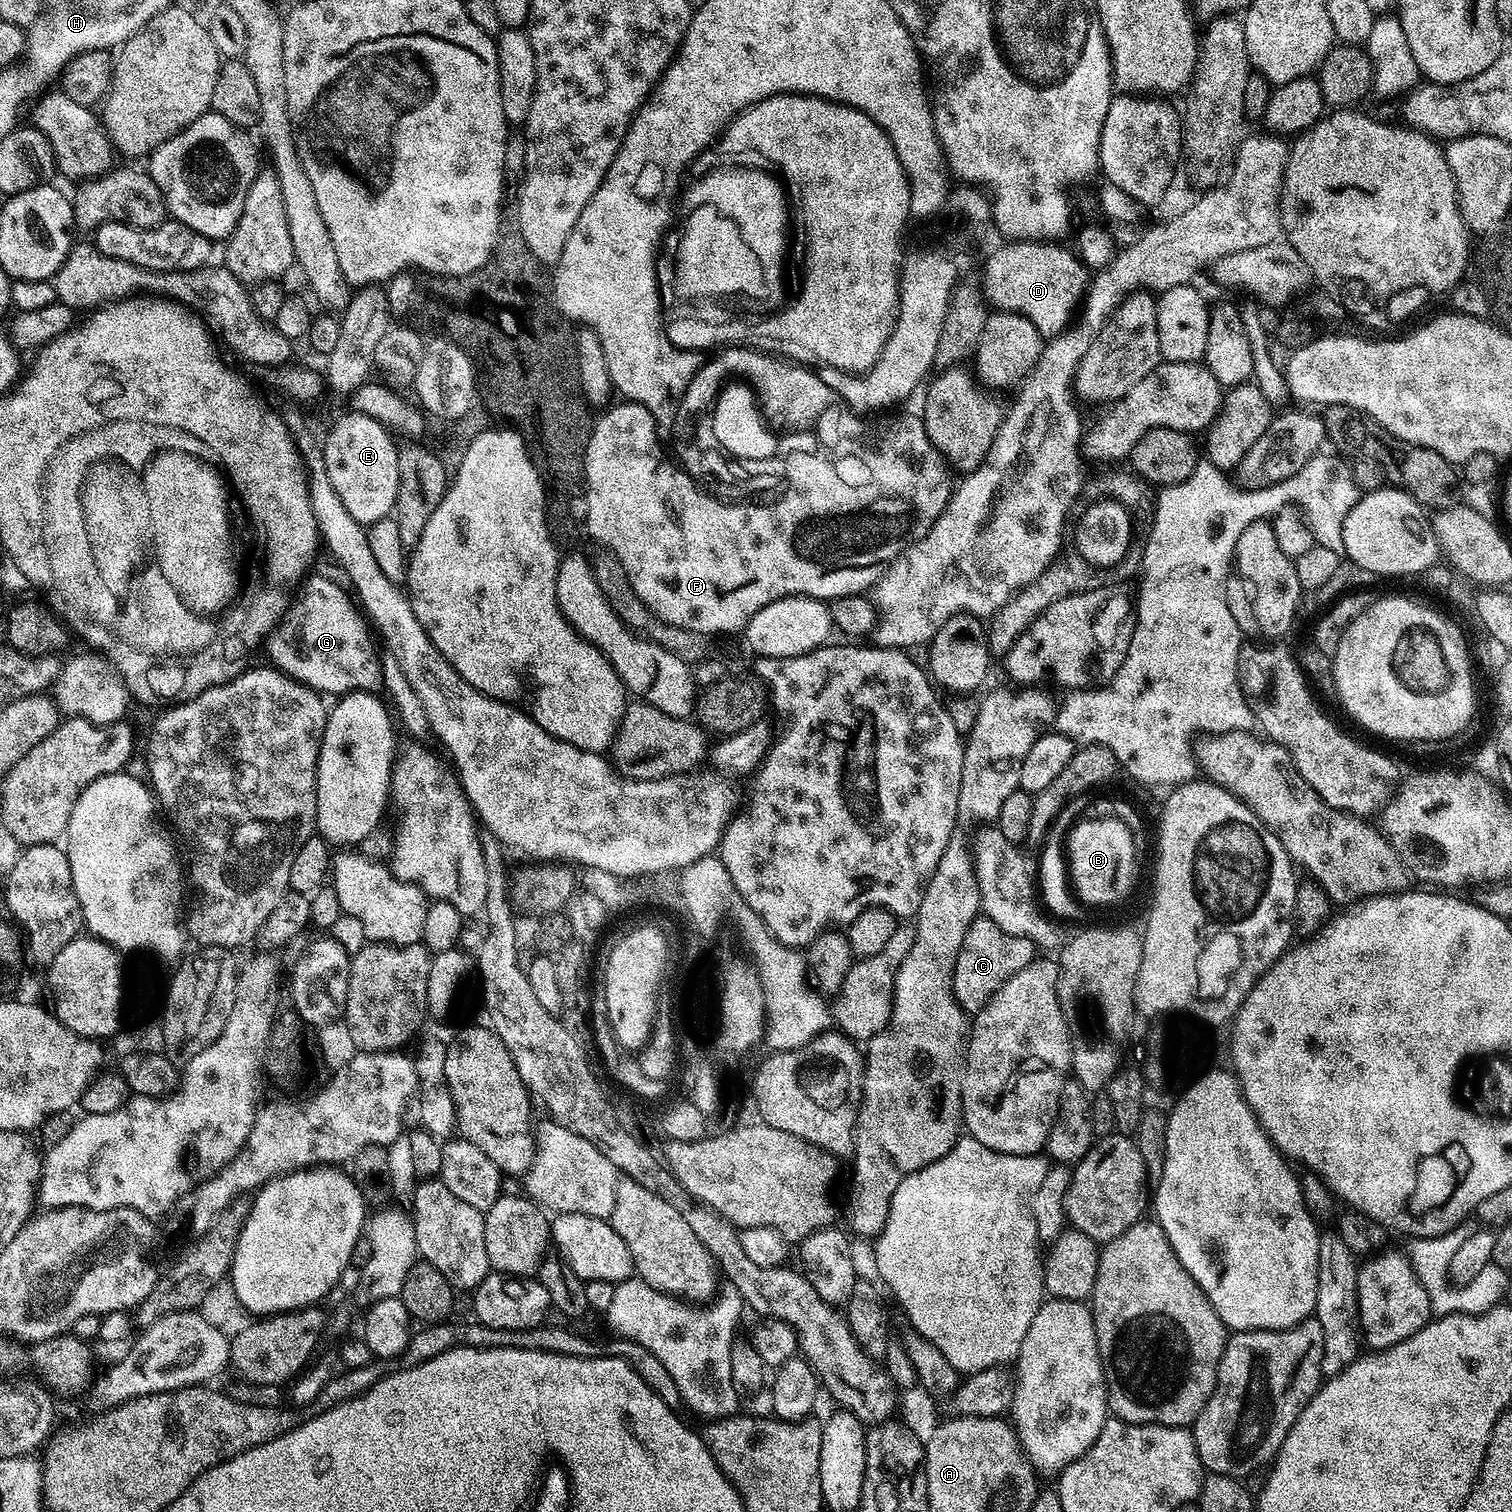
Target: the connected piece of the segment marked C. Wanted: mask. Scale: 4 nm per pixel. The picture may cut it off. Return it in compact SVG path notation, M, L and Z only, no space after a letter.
M977 916L966 932L966 938L962 940L958 962L954 962L954 998L958 998L965 1014L981 1012L990 998L994 998L994 994L998 994L998 990L1002 990L1002 986L1006 986L1006 982L1010 982L1010 978L1018 974L1018 970L1030 966L1037 956L1037 946L1030 942L1030 938L1006 934L1002 926L998 926L987 916Z

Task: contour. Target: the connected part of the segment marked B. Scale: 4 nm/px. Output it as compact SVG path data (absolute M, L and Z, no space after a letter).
M1081 819L1071 827L1066 839L1068 875L1075 895L1085 905L1116 904L1128 896L1136 880L1137 837L1122 821Z

